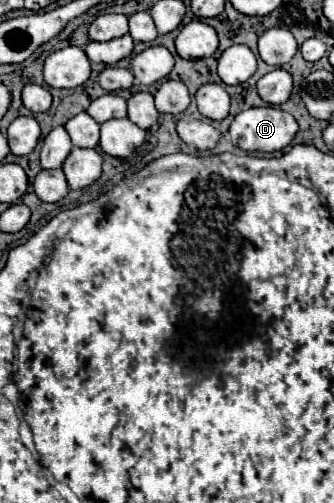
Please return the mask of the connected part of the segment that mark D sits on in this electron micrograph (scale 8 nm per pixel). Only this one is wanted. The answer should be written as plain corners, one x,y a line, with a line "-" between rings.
251,107
241,111
231,127
231,143
241,151
273,153
285,149
297,135
297,121
279,107

